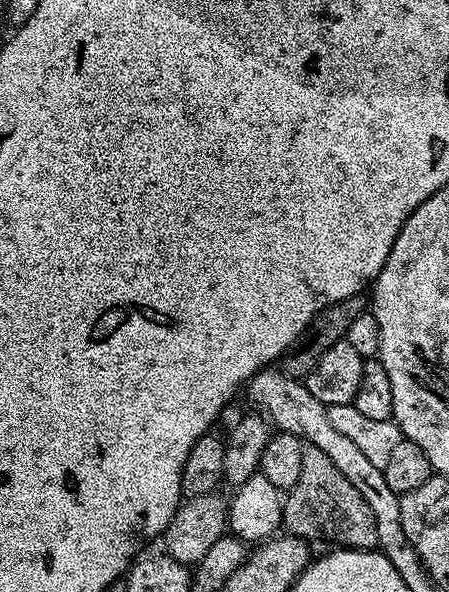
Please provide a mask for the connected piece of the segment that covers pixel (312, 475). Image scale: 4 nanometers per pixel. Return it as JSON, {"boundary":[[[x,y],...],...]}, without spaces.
{"boundary":[[[304,444],[302,474],[298,474],[296,485],[287,489],[283,501],[284,519],[282,528],[287,535],[299,536],[309,542],[329,540],[332,543],[329,545],[340,550],[357,548],[367,552],[376,548],[378,526],[374,526],[374,514],[370,514],[370,506],[366,506],[366,498],[362,498],[362,494],[358,494],[358,490],[354,490],[354,486],[350,486],[350,481],[342,474],[342,470],[338,470],[338,466],[334,462],[330,462],[330,458],[326,458],[326,454],[322,454],[322,450],[318,450],[318,446]]]}

